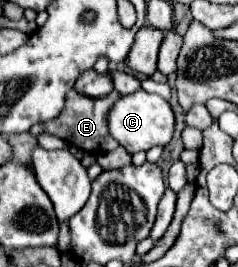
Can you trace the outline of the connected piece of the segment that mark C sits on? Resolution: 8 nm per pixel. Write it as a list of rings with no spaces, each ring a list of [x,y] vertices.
[[[139,90],[135,94],[121,96],[117,104],[109,110],[109,132],[129,154],[135,154],[139,150],[147,152],[153,146],[165,148],[175,132],[175,116],[165,98]]]

